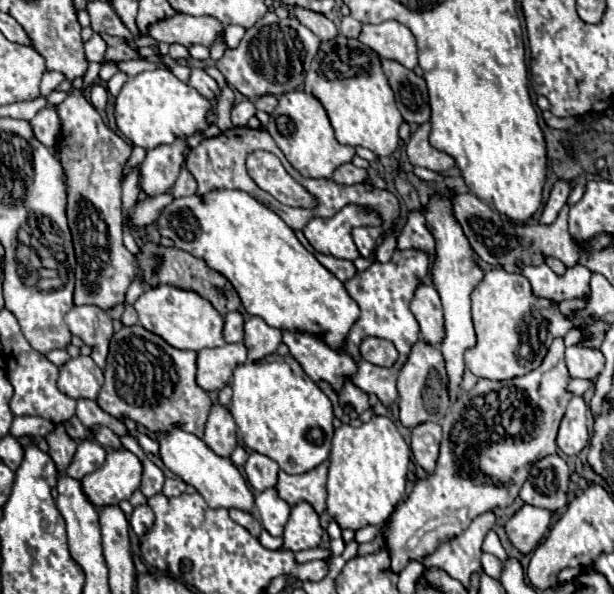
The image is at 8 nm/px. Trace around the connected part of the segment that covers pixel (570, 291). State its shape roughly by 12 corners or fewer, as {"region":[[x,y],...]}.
{"region":[[546,264],[518,268],[536,296],[560,302],[590,292],[582,264],[556,276]]}

